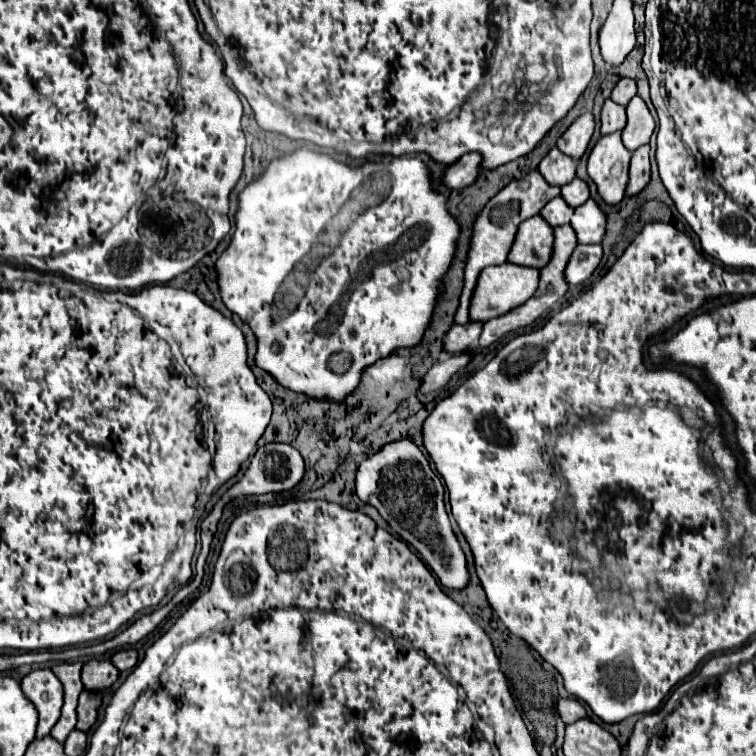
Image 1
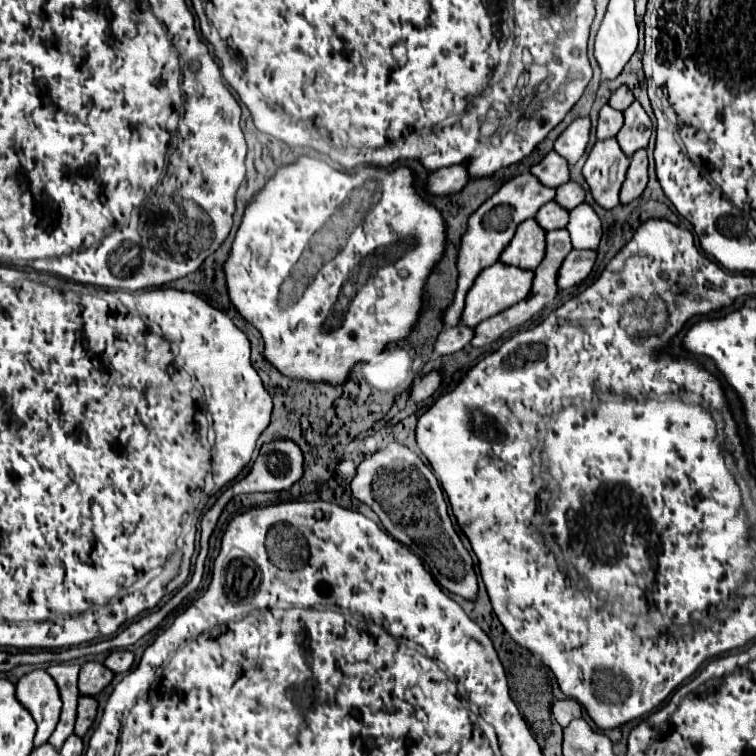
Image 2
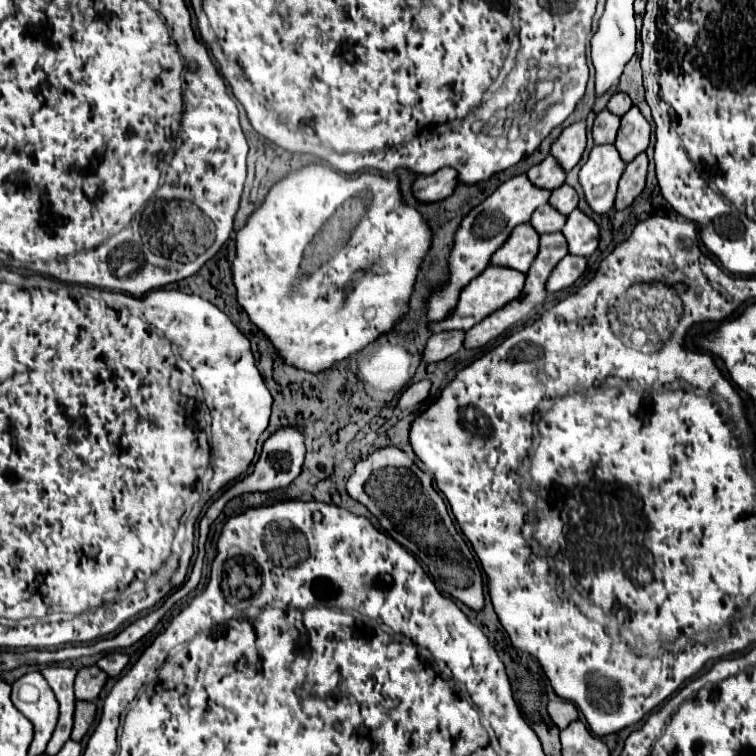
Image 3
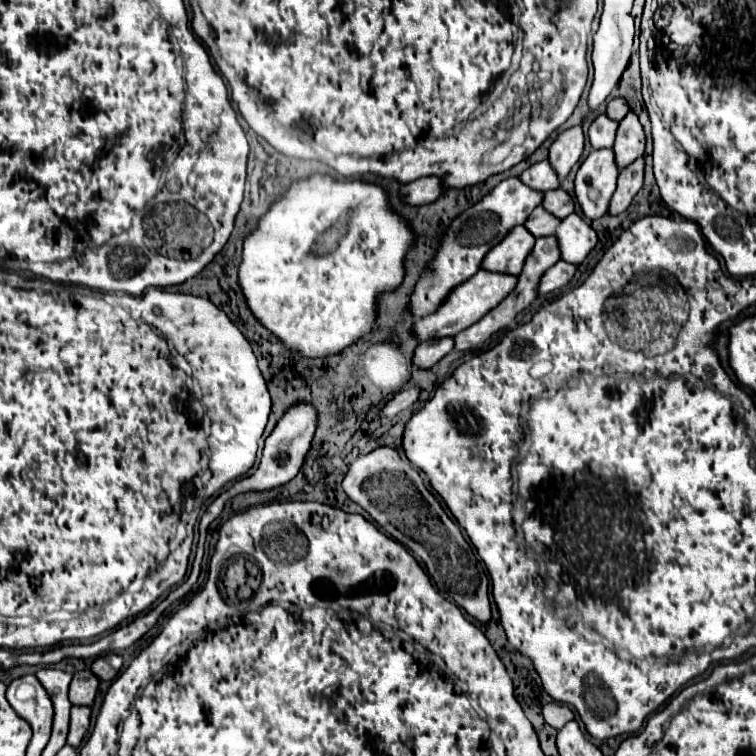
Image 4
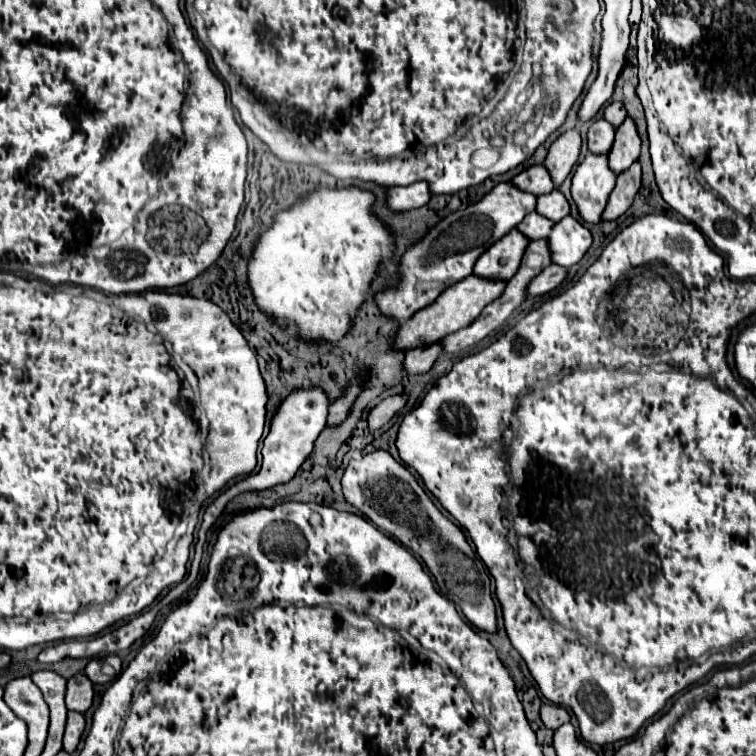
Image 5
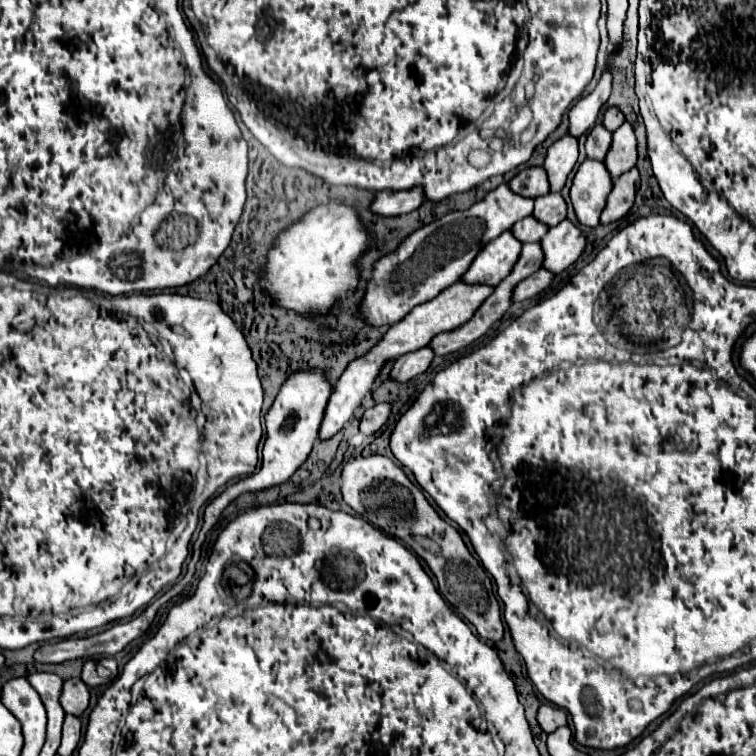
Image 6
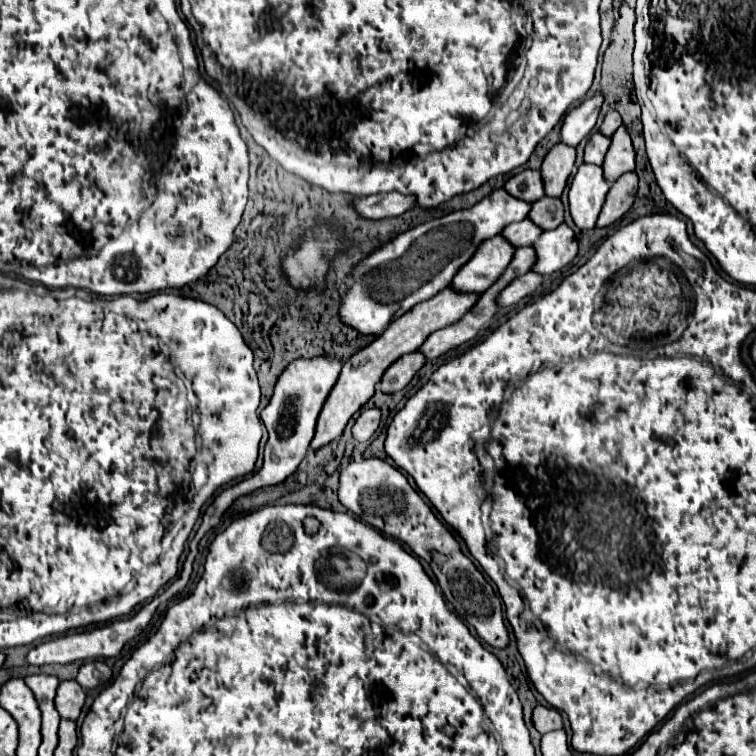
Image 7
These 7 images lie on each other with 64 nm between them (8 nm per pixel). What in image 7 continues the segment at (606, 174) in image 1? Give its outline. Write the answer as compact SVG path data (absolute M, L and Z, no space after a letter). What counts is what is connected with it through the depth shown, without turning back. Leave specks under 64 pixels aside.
M582 164L578 168L568 194L570 214L578 228L582 230L596 228L596 220L608 190L610 190L610 184L604 178L602 166Z

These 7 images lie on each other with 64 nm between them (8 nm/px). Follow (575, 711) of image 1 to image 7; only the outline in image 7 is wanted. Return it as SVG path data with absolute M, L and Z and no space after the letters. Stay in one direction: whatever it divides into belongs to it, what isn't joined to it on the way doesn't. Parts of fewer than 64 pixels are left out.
M536 706L534 708L534 714L532 714L532 720L534 720L534 726L540 734L546 734L550 730L558 730L564 726L562 722L562 716L556 708L550 708L550 706Z

